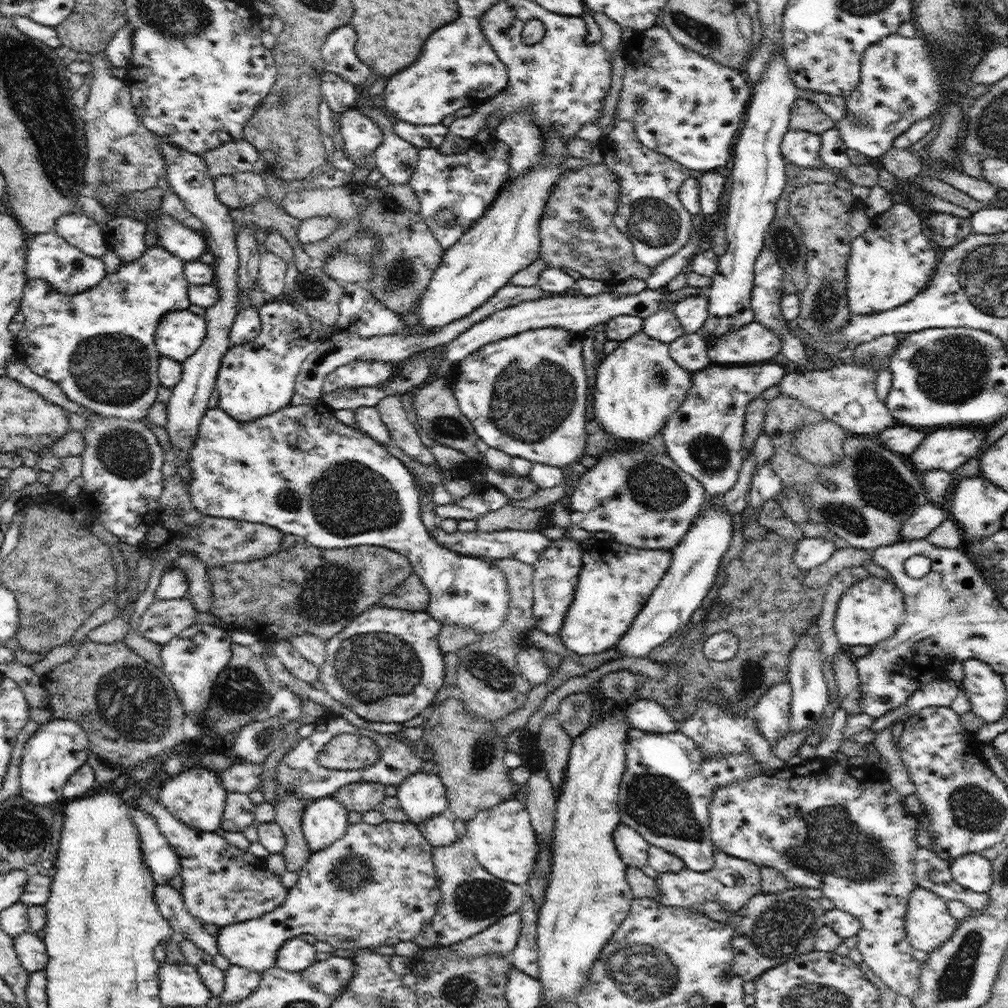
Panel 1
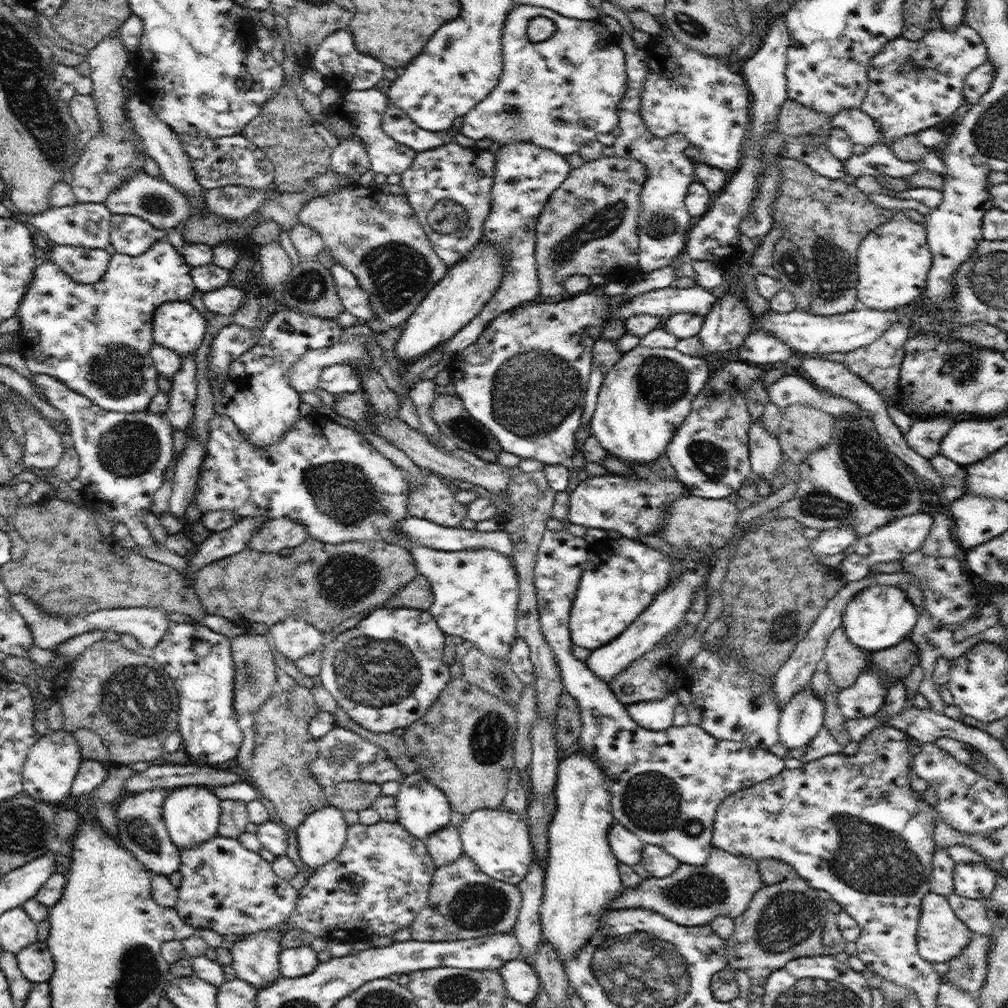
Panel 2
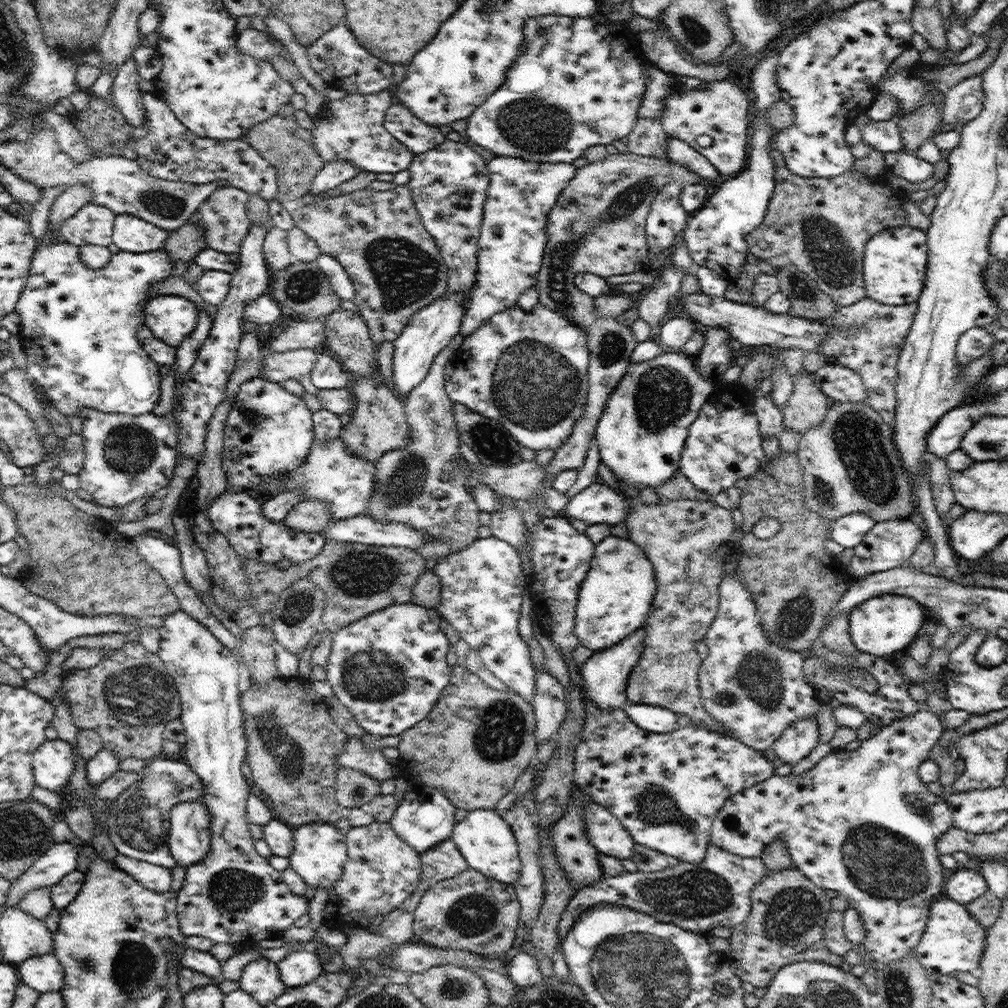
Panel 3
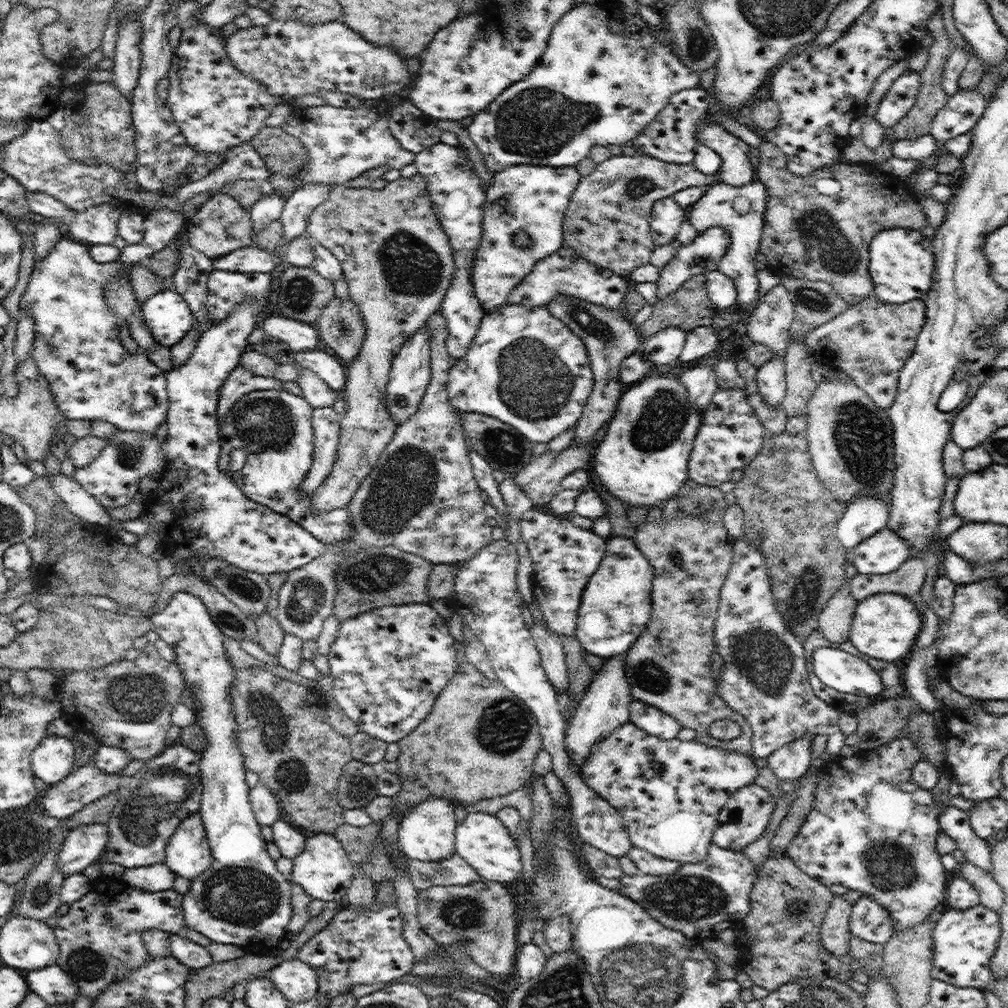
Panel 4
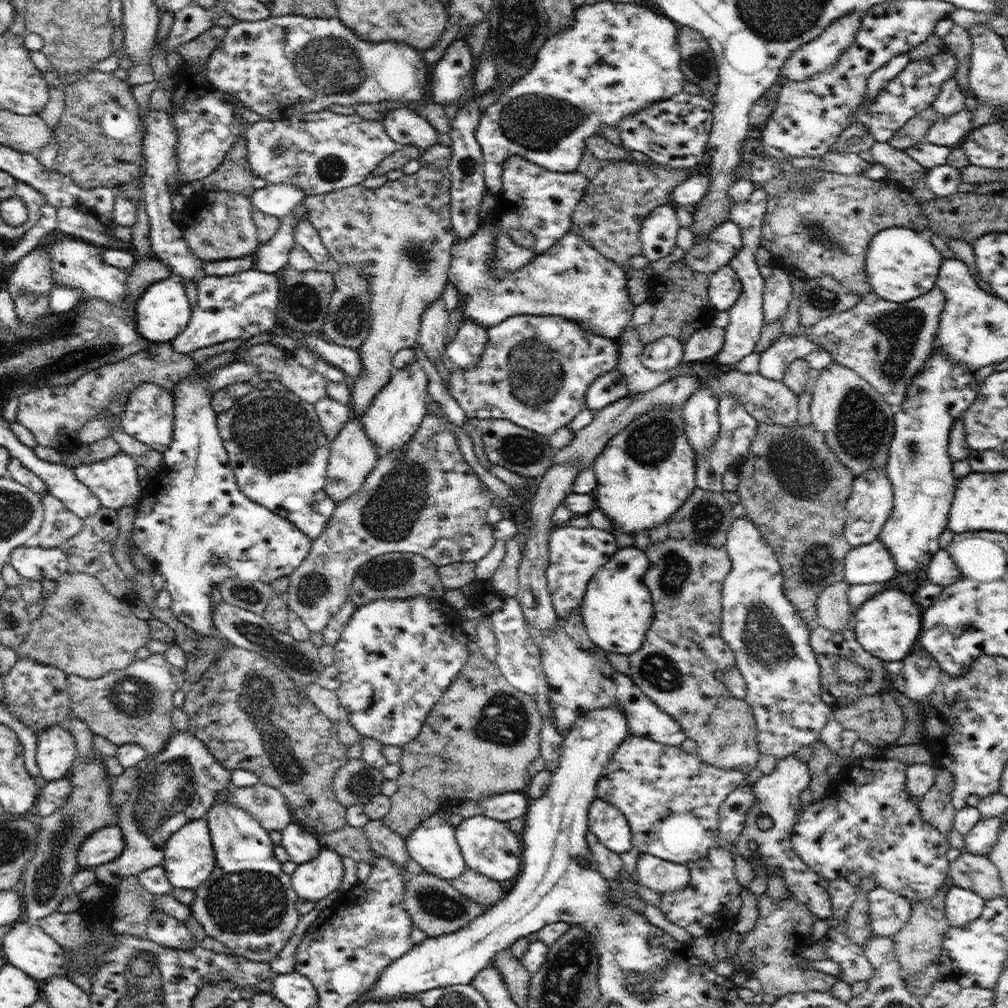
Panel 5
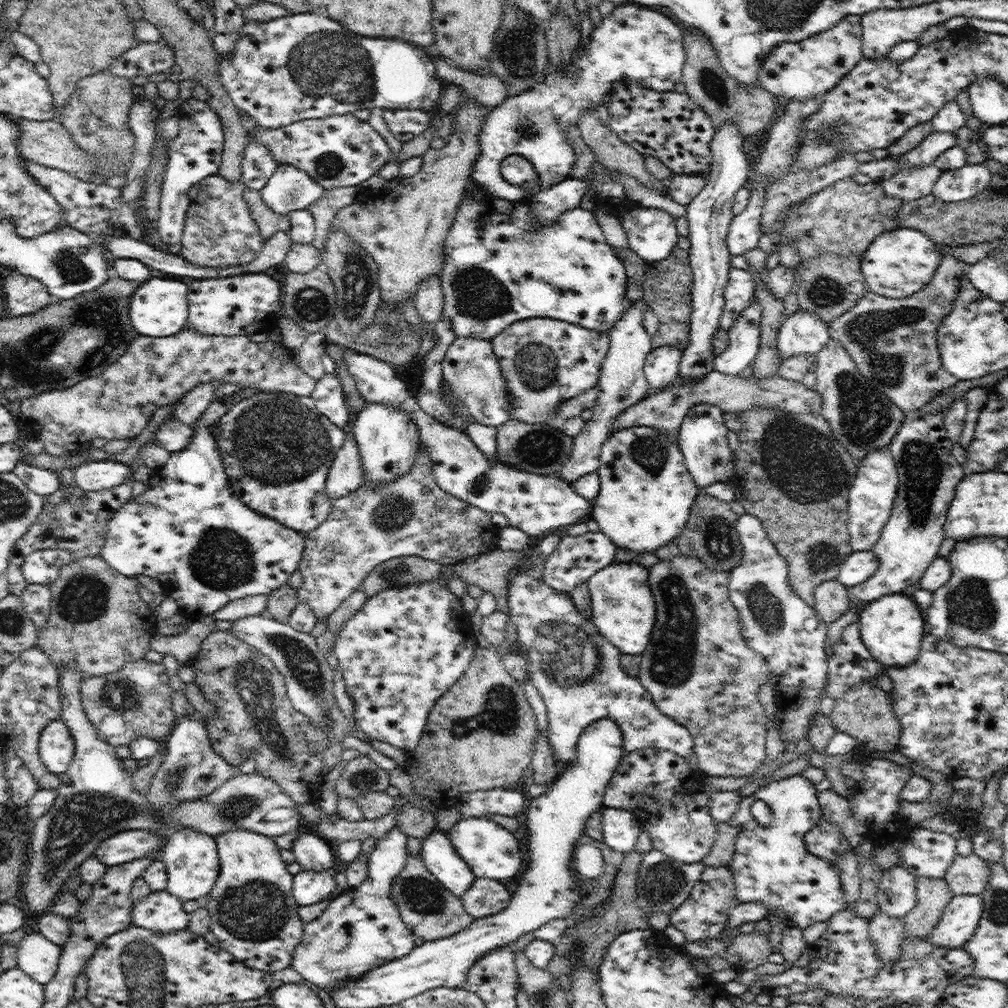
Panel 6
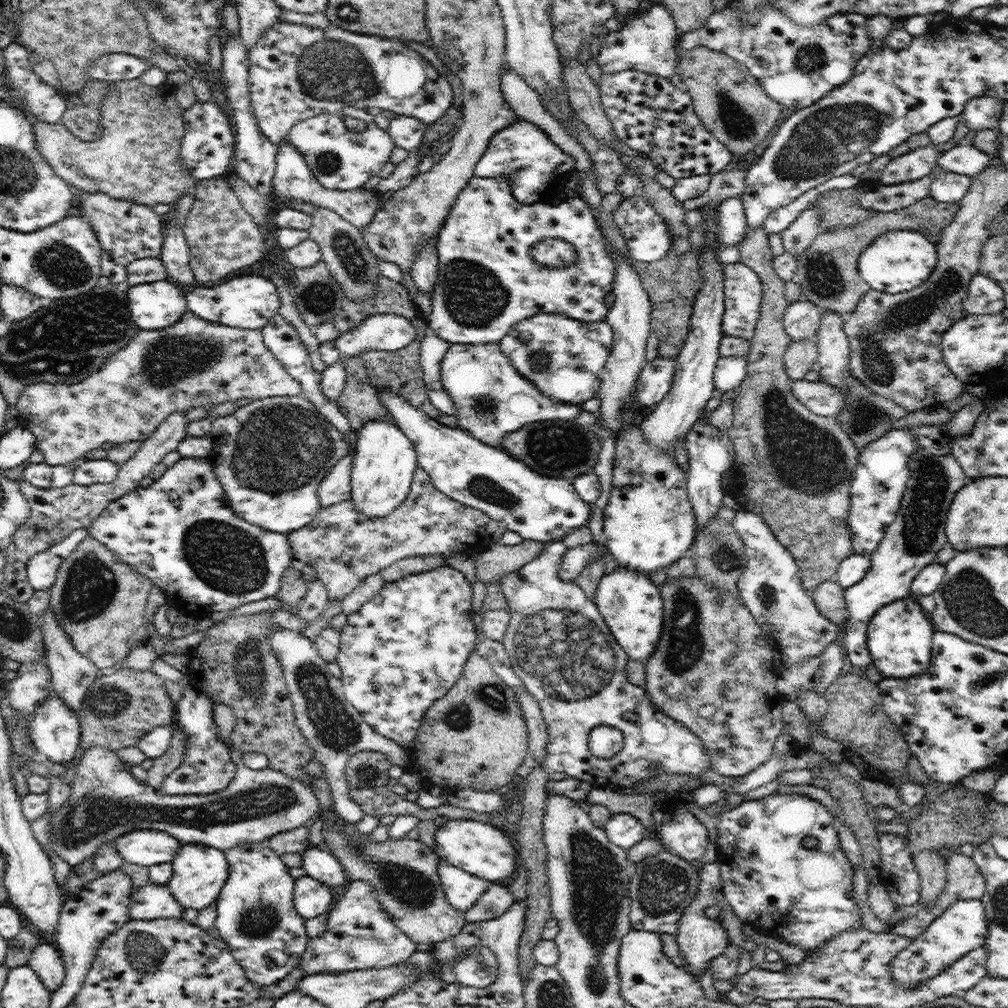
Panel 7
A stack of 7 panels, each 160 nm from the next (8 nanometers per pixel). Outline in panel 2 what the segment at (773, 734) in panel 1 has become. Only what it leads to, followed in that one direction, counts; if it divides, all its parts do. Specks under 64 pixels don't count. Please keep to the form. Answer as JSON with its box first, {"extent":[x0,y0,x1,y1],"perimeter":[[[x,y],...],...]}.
{"extent":[775,568,880,706],"perimeter":[[[874,568],[865,576],[865,579],[859,581],[847,581],[847,583],[828,601],[828,604],[825,606],[824,610],[820,612],[818,619],[814,621],[814,624],[808,630],[807,635],[794,647],[792,654],[789,656],[789,659],[778,669],[778,672],[775,674],[775,695],[777,696],[777,701],[781,706],[783,706],[792,700],[794,694],[799,690],[802,690],[803,686],[806,686],[811,682],[816,666],[818,662],[822,660],[825,656],[825,648],[827,647],[828,639],[830,635],[840,627],[842,624],[842,613],[846,609],[846,605],[849,603],[849,600],[852,600],[861,590],[864,590],[867,586],[871,585],[871,576],[880,573],[876,572]]]}

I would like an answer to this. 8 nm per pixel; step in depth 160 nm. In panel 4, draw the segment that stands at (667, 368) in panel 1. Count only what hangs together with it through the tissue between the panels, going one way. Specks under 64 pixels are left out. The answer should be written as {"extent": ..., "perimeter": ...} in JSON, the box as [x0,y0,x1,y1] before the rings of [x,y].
{"extent":[590,372,702,509],"perimeter":[[[660,372],[659,376],[650,376],[649,378],[642,378],[642,381],[638,381],[630,385],[624,390],[617,408],[614,412],[612,419],[607,422],[606,427],[603,429],[602,434],[598,437],[598,443],[592,456],[590,470],[597,482],[600,482],[606,487],[606,490],[622,500],[627,502],[631,506],[646,506],[650,509],[654,505],[661,505],[664,500],[669,500],[671,496],[674,496],[682,487],[684,483],[688,481],[688,459],[690,453],[692,453],[693,444],[701,425],[702,414],[698,413],[698,409],[694,407],[690,397],[688,397],[688,391],[684,384],[680,383],[680,376],[672,374],[664,374]]]}

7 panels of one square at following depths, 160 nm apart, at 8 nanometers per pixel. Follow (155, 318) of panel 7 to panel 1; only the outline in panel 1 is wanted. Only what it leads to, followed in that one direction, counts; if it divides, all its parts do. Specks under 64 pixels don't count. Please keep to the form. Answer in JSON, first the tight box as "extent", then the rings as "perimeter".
{"extent":[155,309,206,363],"perimeter":[[[188,309],[166,313],[158,323],[155,344],[161,356],[184,363],[196,353],[206,337],[204,316]]]}

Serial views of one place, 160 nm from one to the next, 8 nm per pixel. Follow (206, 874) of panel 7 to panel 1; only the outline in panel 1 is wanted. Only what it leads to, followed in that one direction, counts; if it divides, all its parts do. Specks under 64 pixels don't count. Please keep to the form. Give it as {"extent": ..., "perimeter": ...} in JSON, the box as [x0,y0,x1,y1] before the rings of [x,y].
{"extent":[159,766,227,832],"perimeter":[[[196,766],[180,772],[173,779],[166,779],[159,793],[159,801],[172,817],[178,818],[184,825],[198,831],[217,832],[221,827],[227,794],[219,772]]]}

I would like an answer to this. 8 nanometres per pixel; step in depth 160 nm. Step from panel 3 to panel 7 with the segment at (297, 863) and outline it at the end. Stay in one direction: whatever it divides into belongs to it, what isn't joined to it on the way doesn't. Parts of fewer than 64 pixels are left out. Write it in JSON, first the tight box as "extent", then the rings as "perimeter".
{"extent":[293,876,332,920],"perimeter":[[[310,876],[295,881],[293,903],[296,912],[305,920],[329,912],[332,896],[330,888]]]}

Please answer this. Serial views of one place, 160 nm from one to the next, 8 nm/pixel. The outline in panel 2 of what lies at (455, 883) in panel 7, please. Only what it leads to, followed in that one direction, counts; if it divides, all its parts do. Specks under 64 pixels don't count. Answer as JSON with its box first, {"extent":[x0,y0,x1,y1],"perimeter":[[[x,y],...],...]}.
{"extent":[395,773,452,841],"perimeter":[[[413,773],[404,777],[398,794],[395,794],[396,808],[398,810],[397,822],[408,831],[414,839],[426,841],[428,836],[445,828],[450,823],[452,809],[447,796],[435,784],[432,784],[420,773]]]}

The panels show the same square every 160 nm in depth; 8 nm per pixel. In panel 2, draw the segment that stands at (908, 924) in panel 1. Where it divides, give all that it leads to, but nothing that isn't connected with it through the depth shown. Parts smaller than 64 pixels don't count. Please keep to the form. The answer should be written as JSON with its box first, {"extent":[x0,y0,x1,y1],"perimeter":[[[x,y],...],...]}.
{"extent":[917,893,974,963],"perimeter":[[[928,893],[921,904],[921,915],[917,930],[917,950],[926,963],[950,963],[966,949],[974,933],[964,924],[960,917],[951,909],[948,899],[944,896]]]}

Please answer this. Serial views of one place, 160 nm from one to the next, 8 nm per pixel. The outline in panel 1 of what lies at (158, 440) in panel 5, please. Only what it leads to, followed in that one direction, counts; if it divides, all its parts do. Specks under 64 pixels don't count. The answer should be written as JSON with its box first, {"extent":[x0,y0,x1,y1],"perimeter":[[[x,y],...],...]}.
{"extent":[14,245,191,420],"perimeter":[[[154,245],[146,249],[146,252],[134,262],[120,263],[114,273],[107,273],[107,275],[92,289],[85,290],[81,293],[66,294],[57,291],[51,287],[47,280],[32,279],[25,283],[23,286],[23,297],[21,298],[20,311],[25,316],[24,326],[15,337],[14,349],[16,349],[16,356],[24,362],[32,372],[49,379],[56,383],[62,389],[62,392],[70,399],[70,401],[78,403],[82,407],[100,414],[101,416],[112,416],[126,420],[144,420],[148,416],[150,408],[154,406],[157,400],[158,388],[161,386],[159,382],[158,368],[161,355],[159,354],[156,344],[155,336],[156,329],[160,319],[169,312],[177,310],[186,310],[191,305],[191,300],[188,296],[188,289],[190,288],[189,282],[184,276],[184,265],[180,257],[165,249],[162,245]]]}

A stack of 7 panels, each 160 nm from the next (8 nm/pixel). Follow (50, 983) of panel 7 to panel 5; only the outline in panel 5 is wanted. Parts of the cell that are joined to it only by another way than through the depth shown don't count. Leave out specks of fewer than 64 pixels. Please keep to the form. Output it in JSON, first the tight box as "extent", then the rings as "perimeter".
{"extent":[1,922,66,982],"perimeter":[[[16,922],[4,937],[1,949],[6,963],[20,968],[38,982],[50,978],[59,971],[63,972],[66,966],[64,950],[48,933],[44,932],[38,922]]]}

